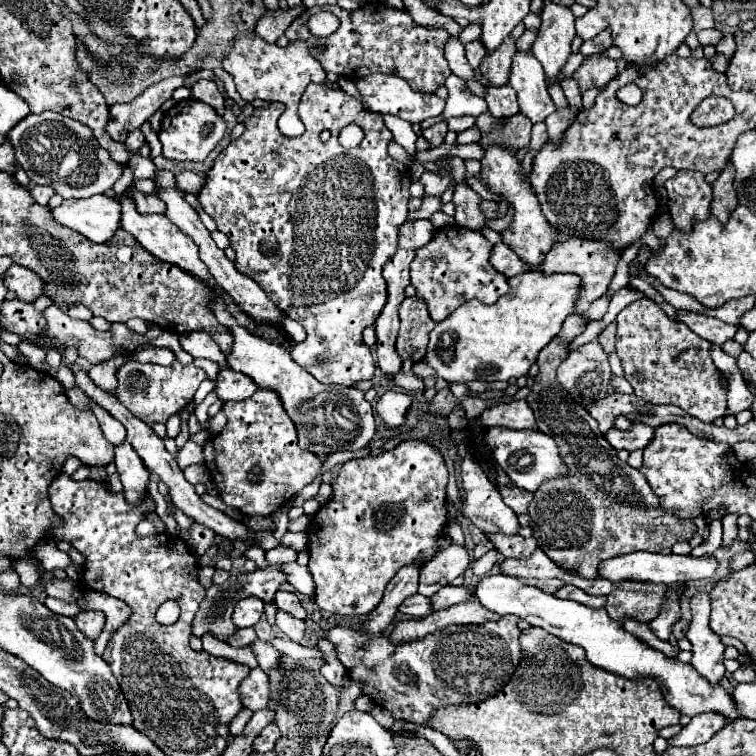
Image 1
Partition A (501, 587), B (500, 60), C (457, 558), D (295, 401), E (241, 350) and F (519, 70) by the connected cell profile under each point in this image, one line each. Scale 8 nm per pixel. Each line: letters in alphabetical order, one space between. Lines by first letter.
A
B
C
D E
F

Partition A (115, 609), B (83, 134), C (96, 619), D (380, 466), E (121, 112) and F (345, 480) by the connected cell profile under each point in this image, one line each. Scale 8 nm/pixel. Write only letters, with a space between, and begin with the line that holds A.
A
B
C
D F
E

